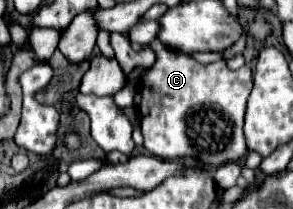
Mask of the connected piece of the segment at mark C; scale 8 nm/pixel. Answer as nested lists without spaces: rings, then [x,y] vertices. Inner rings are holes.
[[[153,40],[151,46],[157,60],[139,84],[143,146],[159,158],[195,158],[215,168],[243,158],[249,152],[243,136],[245,102],[253,86],[249,66],[229,70],[225,60],[199,64],[191,56],[171,50],[159,40]]]

